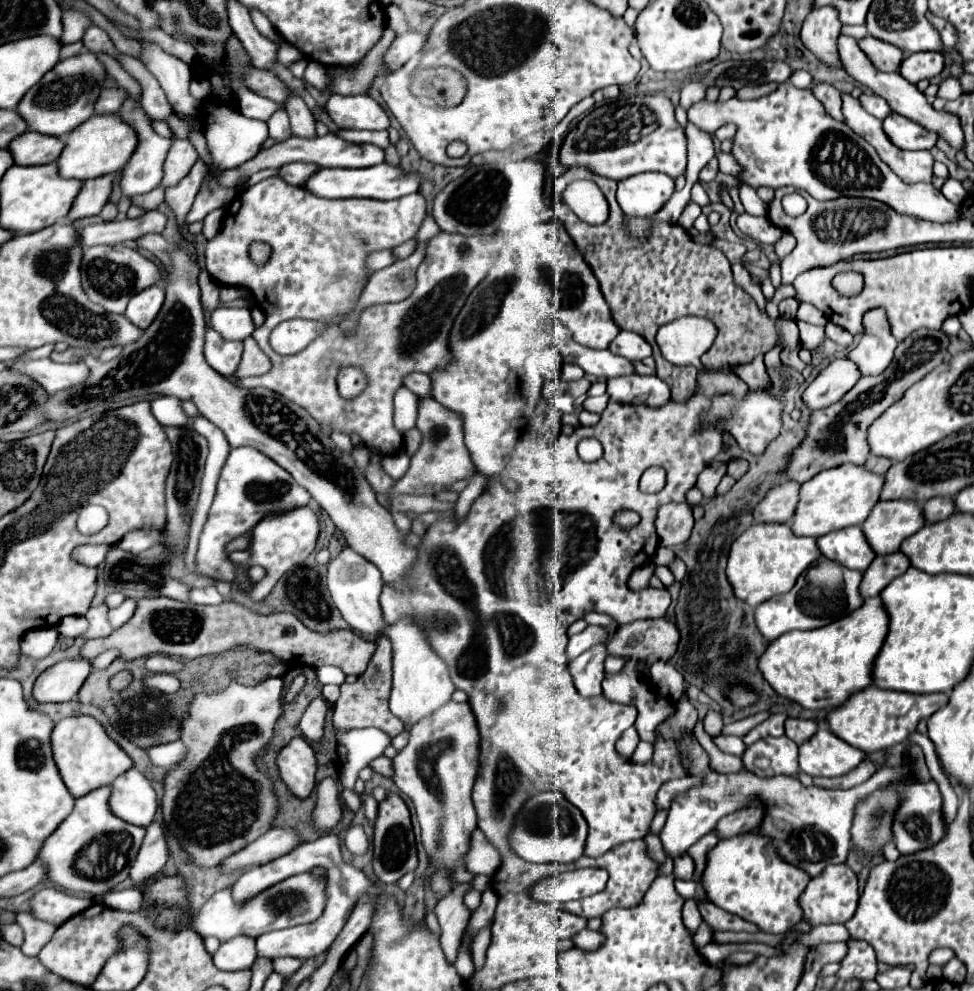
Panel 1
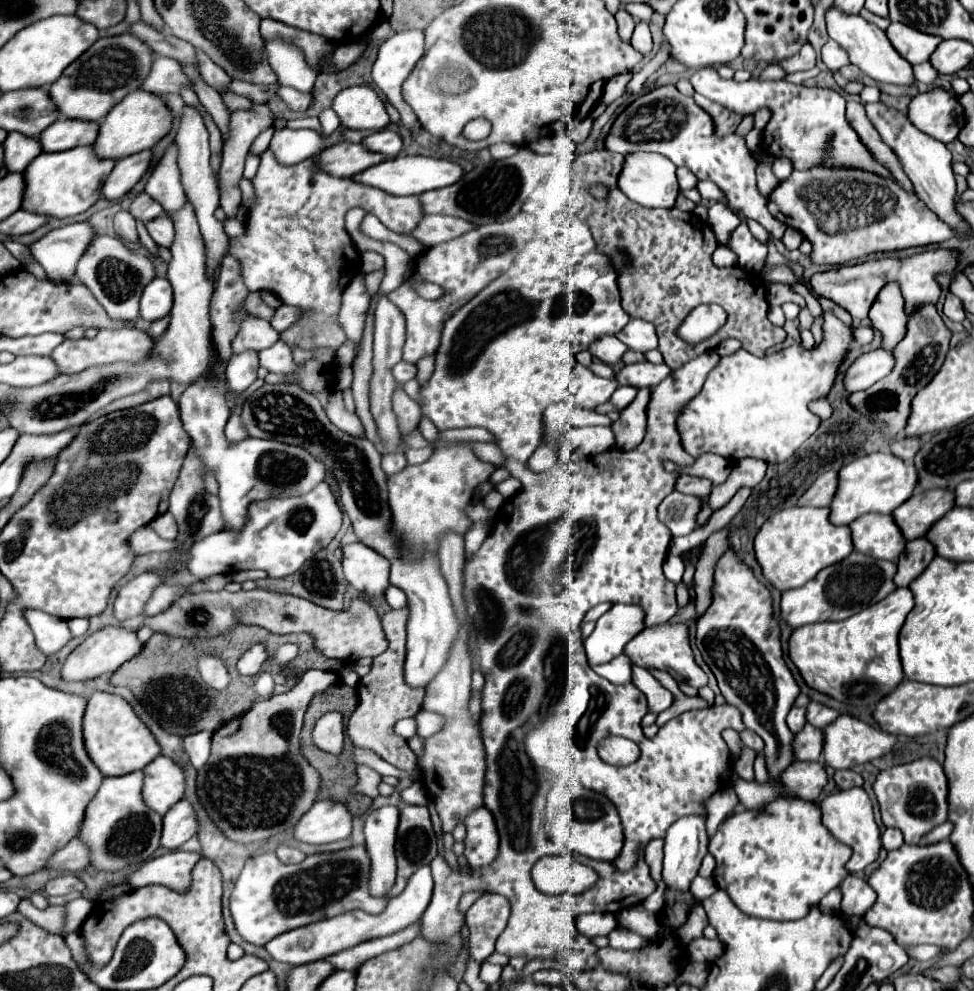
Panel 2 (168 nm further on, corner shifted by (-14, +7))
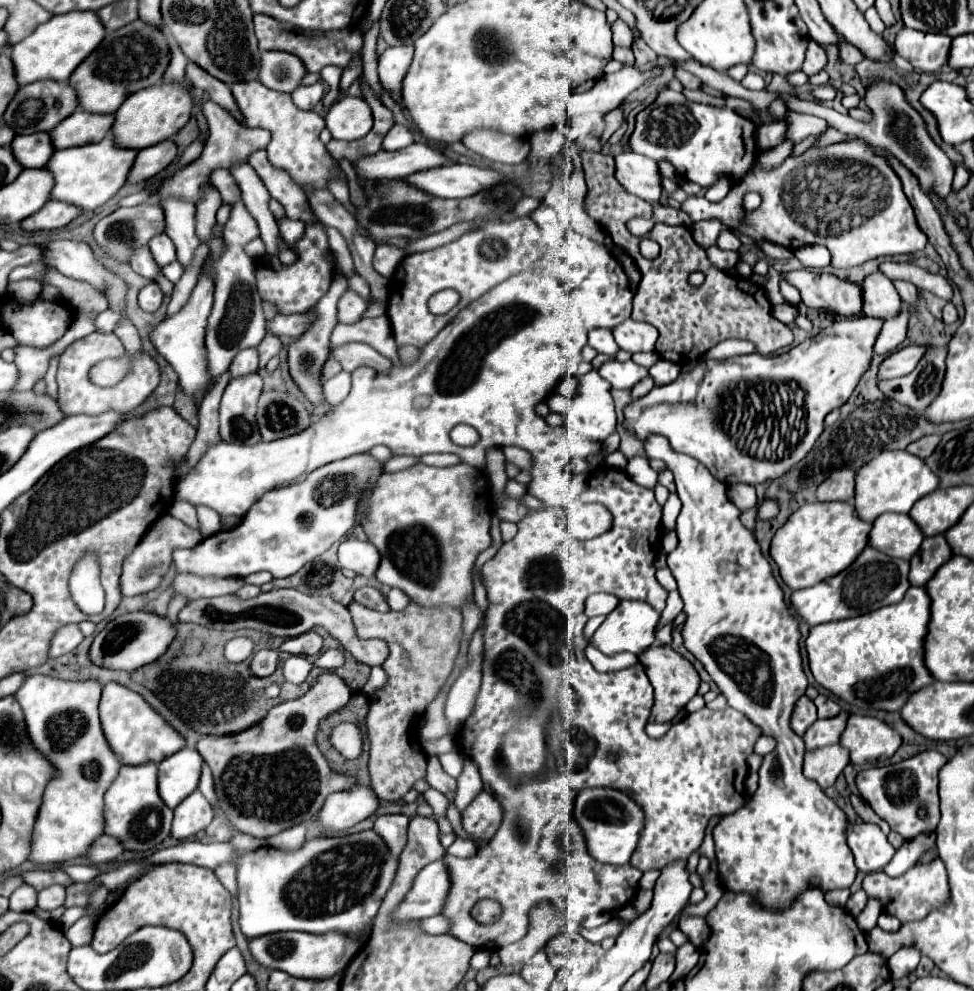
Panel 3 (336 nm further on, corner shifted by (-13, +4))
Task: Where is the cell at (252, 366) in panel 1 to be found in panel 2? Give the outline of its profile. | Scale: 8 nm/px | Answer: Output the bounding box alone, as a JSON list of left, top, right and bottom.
[259,341,297,375]

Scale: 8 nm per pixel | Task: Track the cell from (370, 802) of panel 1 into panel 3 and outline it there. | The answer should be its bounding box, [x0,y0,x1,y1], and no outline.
[374,814,410,858]

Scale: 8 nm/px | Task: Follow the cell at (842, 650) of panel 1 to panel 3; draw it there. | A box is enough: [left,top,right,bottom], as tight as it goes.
[804,586,934,710]

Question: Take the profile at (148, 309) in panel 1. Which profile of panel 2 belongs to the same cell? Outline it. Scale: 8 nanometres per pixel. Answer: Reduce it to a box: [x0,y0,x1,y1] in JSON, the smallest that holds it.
[141,279,173,321]

